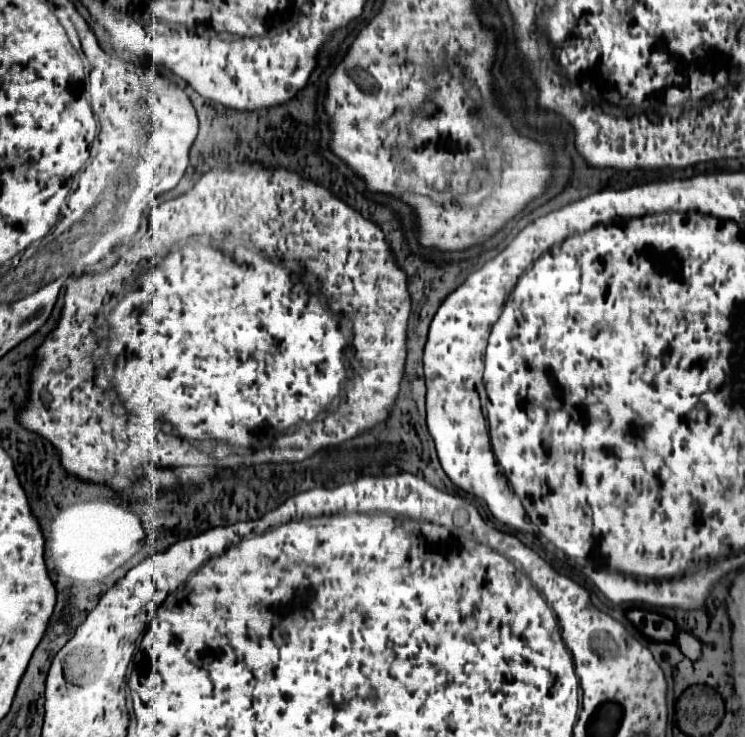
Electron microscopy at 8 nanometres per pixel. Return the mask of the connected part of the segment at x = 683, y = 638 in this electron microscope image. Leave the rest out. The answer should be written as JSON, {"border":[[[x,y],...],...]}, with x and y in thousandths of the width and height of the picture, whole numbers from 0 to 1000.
{"border":[[[913,856],[913,859],[907,862],[907,875],[913,875],[915,886],[918,886],[926,897],[937,897],[937,894],[942,891],[942,872],[940,872],[932,862],[926,862],[926,859]]]}

